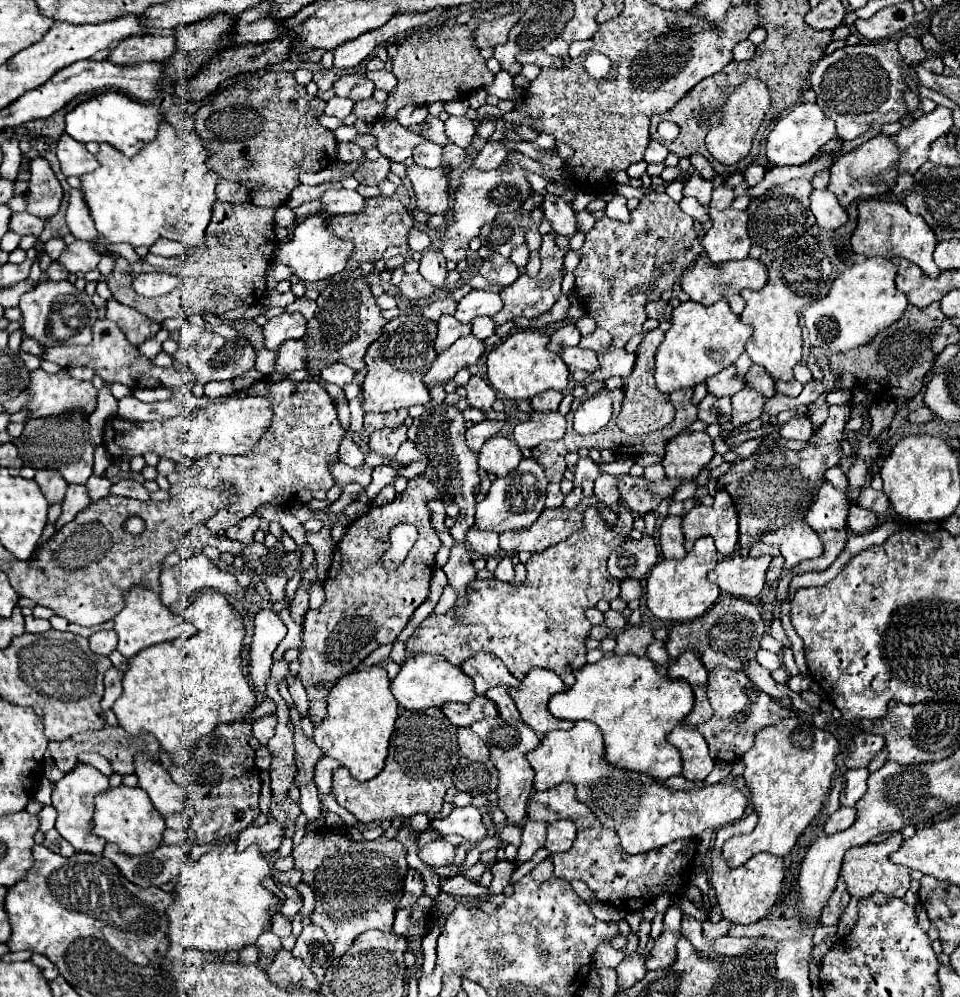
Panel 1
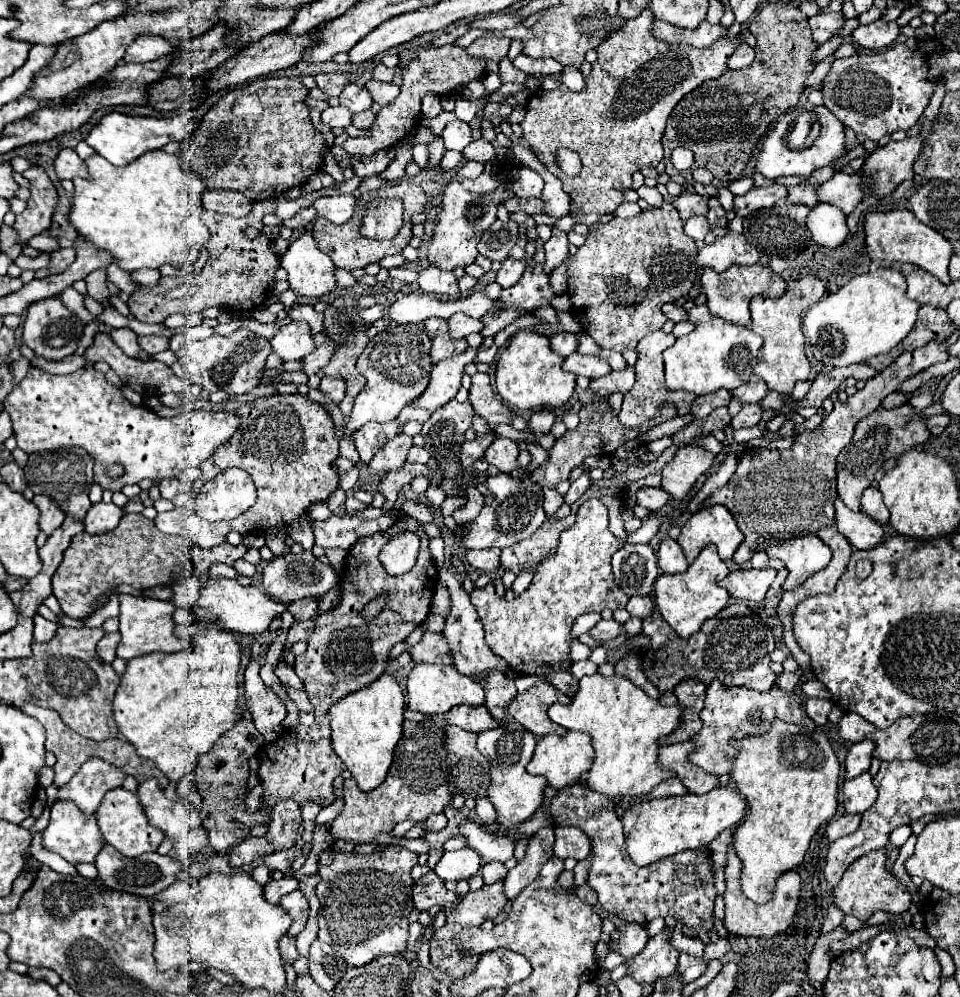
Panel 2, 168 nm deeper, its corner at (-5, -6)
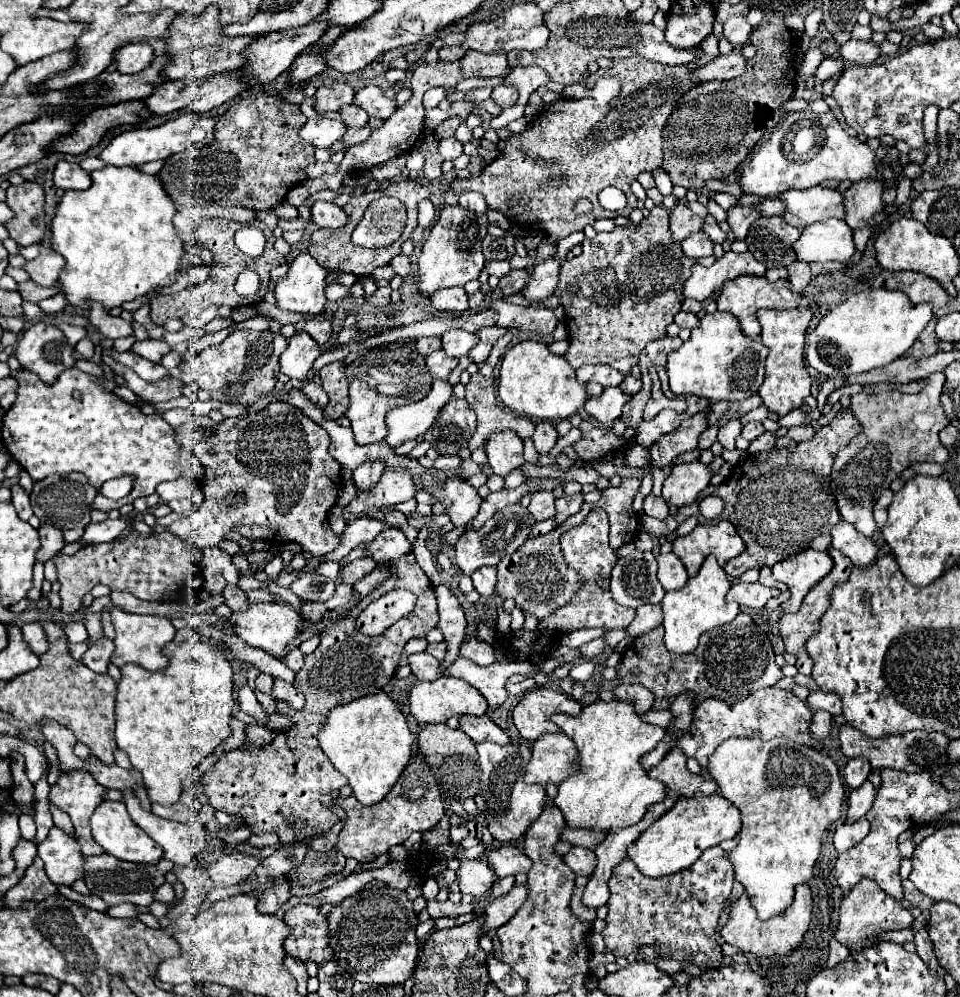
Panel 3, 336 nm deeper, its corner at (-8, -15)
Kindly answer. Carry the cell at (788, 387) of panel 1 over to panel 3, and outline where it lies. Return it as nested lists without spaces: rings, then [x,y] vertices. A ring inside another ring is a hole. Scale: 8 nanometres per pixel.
[[[762,405],[762,407],[758,407],[758,409],[754,409],[754,411],[750,411],[750,413],[746,413],[746,415],[742,415],[740,417],[740,423],[742,423],[742,427],[746,425],[746,423],[750,423],[750,421],[764,421],[766,417],[768,417],[768,409]]]

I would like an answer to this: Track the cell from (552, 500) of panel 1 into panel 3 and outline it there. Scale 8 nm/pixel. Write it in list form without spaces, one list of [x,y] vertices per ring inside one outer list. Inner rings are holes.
[[[550,491],[534,493],[528,505],[528,513],[532,515],[534,521],[544,521],[554,517],[554,495]]]

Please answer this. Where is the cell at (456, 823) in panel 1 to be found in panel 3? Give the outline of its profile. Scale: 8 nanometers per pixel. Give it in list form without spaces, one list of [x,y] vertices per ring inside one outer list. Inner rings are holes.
[[[502,845],[498,849],[492,849],[486,853],[486,857],[498,877],[528,873],[532,867],[532,861],[514,845]]]

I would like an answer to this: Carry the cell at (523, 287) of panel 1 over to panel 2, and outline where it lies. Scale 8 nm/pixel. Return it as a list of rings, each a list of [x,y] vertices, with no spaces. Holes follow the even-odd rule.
[[[537,240],[537,252],[535,252],[535,268],[527,268],[521,276],[521,280],[503,290],[497,306],[503,306],[503,310],[497,310],[493,314],[485,314],[483,320],[483,336],[495,336],[499,330],[509,326],[513,320],[531,314],[539,306],[551,304],[551,300],[557,296],[549,284],[549,274],[543,270],[545,266],[545,250],[543,242]]]

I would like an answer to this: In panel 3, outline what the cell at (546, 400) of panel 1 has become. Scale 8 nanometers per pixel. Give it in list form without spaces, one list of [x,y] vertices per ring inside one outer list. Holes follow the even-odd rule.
[[[540,421],[540,423],[536,425],[536,431],[534,431],[534,435],[532,435],[532,441],[534,441],[534,447],[536,447],[536,451],[538,451],[540,455],[548,453],[548,451],[556,445],[556,439],[558,439],[558,433],[556,433],[556,429],[552,427],[552,423]]]

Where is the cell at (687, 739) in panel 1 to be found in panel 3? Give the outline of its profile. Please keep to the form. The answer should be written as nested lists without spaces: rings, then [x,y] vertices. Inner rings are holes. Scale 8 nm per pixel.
[[[674,747],[656,767],[648,771],[648,775],[656,781],[662,781],[666,789],[678,795],[694,795],[696,791],[710,795],[716,791],[716,783],[712,779],[688,771],[686,755],[680,747]]]

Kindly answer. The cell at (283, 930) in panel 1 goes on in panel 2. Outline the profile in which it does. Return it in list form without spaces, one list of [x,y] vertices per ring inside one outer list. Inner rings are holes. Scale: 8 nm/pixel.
[[[285,934],[281,940],[279,940],[279,952],[283,956],[285,962],[293,962],[299,954],[297,954],[297,948],[295,948],[295,936],[289,936]]]

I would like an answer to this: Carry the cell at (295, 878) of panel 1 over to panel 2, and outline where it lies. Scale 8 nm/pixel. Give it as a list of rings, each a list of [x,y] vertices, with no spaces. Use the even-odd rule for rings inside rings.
[[[281,878],[281,880],[271,880],[265,888],[263,888],[263,896],[271,902],[277,904],[281,896],[293,892],[299,888],[299,882],[295,878]]]

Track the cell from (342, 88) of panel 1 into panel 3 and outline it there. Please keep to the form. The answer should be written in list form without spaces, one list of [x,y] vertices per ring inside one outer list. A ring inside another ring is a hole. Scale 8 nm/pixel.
[[[350,103],[348,107],[342,107],[340,109],[340,119],[344,121],[346,127],[366,127],[368,123],[368,113],[362,109],[362,107],[356,107],[354,103]]]

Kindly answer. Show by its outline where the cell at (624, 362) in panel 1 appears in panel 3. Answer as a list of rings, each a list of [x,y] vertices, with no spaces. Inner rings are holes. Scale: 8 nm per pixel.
[[[606,387],[600,397],[592,397],[584,409],[590,417],[594,417],[600,425],[608,427],[622,413],[622,407],[630,401],[628,395],[622,395],[620,387]]]

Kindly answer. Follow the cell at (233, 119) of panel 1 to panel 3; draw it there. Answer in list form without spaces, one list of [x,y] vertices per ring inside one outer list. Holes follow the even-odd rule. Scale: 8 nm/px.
[[[258,91],[234,103],[218,119],[214,129],[214,141],[208,147],[170,155],[156,177],[160,179],[168,197],[180,207],[206,203],[206,205],[220,205],[220,207],[248,207],[254,209],[256,213],[274,209],[278,203],[284,201],[284,195],[296,183],[302,183],[306,179],[304,167],[314,163],[314,147],[304,143],[296,135],[296,127],[300,127],[304,119],[306,117],[300,113],[298,105],[282,101],[278,93],[268,97],[266,91]]]

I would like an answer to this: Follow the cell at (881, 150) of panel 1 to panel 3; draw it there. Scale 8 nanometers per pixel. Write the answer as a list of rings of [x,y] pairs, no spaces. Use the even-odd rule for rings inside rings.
[[[820,185],[810,189],[788,189],[780,195],[780,201],[784,203],[782,219],[798,229],[828,217],[844,217],[842,193],[838,189],[824,189]]]

